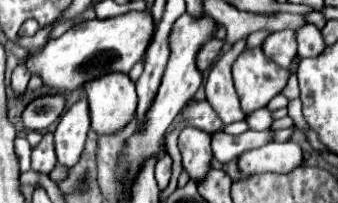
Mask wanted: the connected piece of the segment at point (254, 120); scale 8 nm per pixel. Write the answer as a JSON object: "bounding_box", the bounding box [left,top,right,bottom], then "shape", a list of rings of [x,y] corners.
{"bounding_box":[246,107,272,131],"shape":[[[264,107],[264,109],[258,109],[256,113],[252,113],[252,115],[248,115],[246,117],[246,123],[250,125],[250,129],[254,129],[254,131],[264,131],[264,129],[270,129],[270,125],[272,125],[272,115],[270,115],[270,111]]]}

